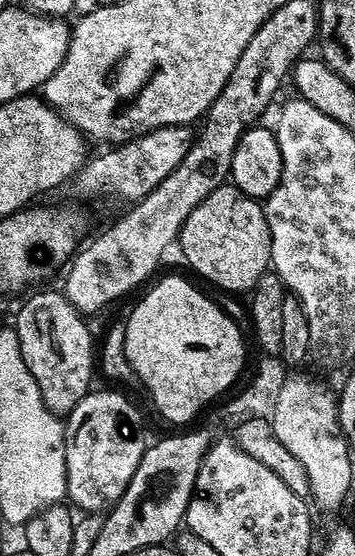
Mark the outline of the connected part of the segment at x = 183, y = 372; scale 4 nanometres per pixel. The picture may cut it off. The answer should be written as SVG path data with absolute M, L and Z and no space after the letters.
M164 276L136 305L132 308L128 320L123 321L126 330L126 358L130 358L130 366L136 371L136 380L144 383L146 391L152 395L152 404L169 420L172 424L180 424L176 426L184 426L187 420L192 420L215 396L220 396L236 379L240 376L240 371L244 368L244 336L240 333L240 328L207 296L204 292L199 292L194 285L188 280L183 280L180 276Z

